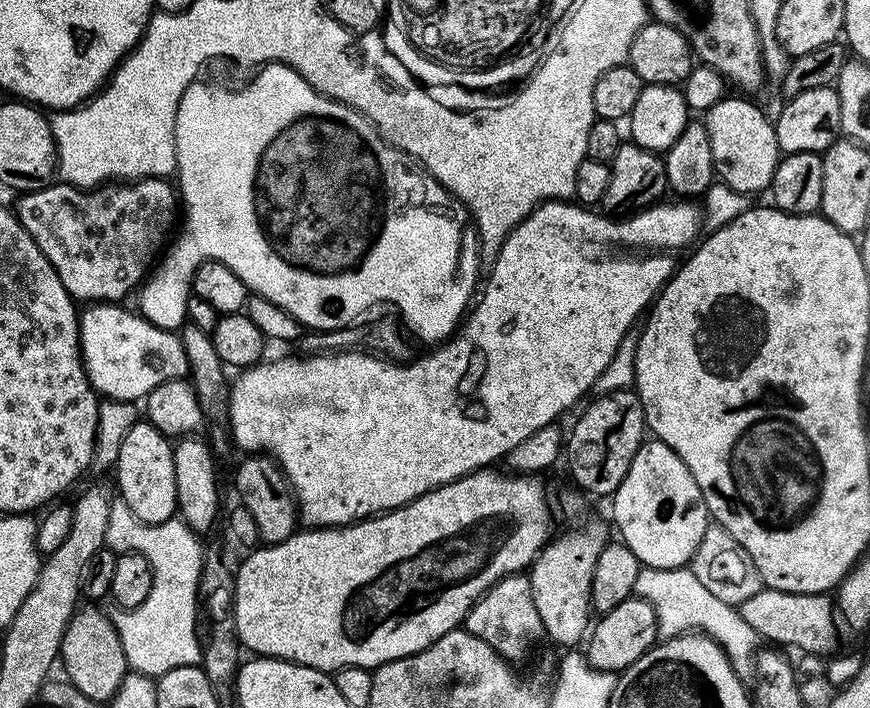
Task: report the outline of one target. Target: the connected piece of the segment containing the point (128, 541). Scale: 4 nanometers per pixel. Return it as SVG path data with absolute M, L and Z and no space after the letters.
M116 496L111 501L105 547L114 554L140 552L150 562L152 570L151 588L143 600L130 609L117 611L118 614L113 615L113 623L119 632L129 669L159 678L180 665L195 663L193 646L178 644L178 640L186 640L194 632L194 600L199 597L206 556L200 550L201 539L197 533L179 517L146 524L137 519L124 499Z

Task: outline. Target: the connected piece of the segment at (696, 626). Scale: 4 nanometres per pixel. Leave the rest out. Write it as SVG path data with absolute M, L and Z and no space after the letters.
M696 588L694 600L686 602L660 602L660 613L655 615L658 623L658 636L661 639L681 636L689 631L699 631L710 637L727 654L731 669L734 670L745 686L753 685L757 681L756 675L756 653L754 654L760 637L755 630L744 620L737 607L733 608L720 596L710 592L708 588Z

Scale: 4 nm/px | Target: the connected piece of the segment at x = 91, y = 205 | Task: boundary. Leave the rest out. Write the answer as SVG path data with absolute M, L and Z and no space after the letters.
M153 174L135 182L108 182L91 190L48 182L33 187L33 192L14 204L14 211L73 300L120 302L145 279L148 263L152 256L161 255L172 219L177 219L178 192L164 180Z

